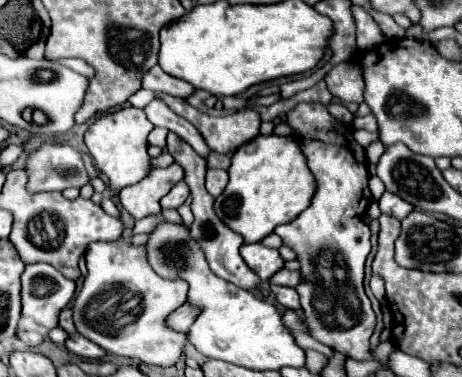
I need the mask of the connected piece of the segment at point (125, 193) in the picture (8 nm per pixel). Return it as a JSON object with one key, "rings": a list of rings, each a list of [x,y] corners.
{"rings":[[[174,162],[168,168],[156,168],[136,186],[128,186],[120,190],[120,204],[136,220],[144,216],[158,216],[160,198],[166,196],[170,188],[180,180],[184,180],[184,170],[180,164]]]}

